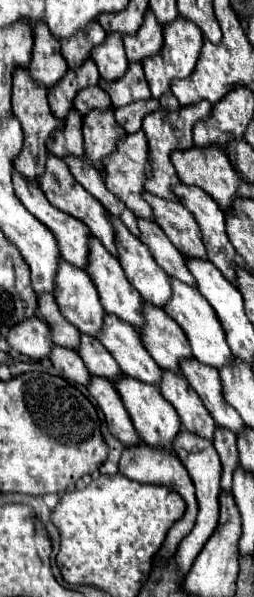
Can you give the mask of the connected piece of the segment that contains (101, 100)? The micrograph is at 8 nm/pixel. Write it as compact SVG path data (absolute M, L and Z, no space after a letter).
M88 86L88 88L82 88L82 92L78 92L74 96L74 108L80 112L80 114L86 114L88 110L92 108L108 108L110 106L110 96L106 96L106 92L102 92L100 86Z

